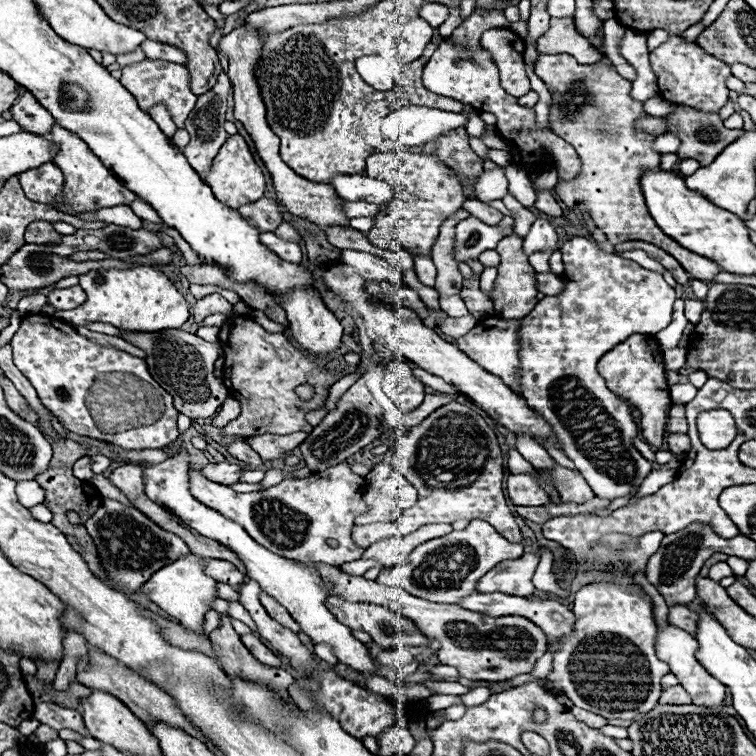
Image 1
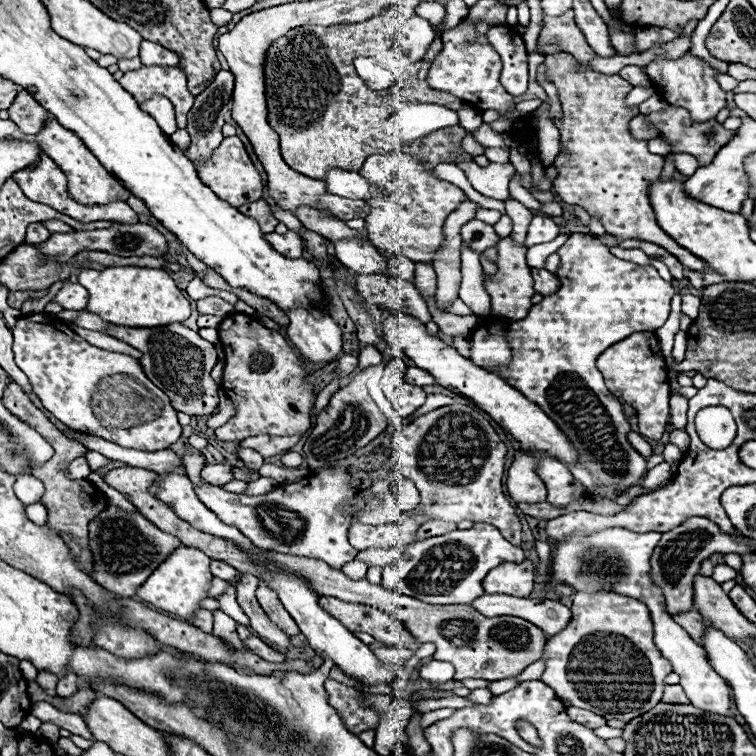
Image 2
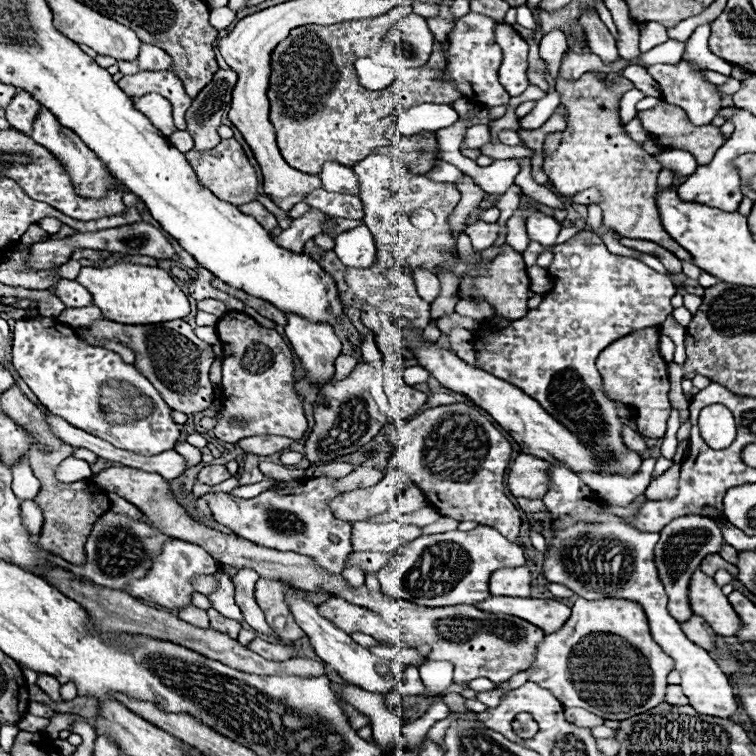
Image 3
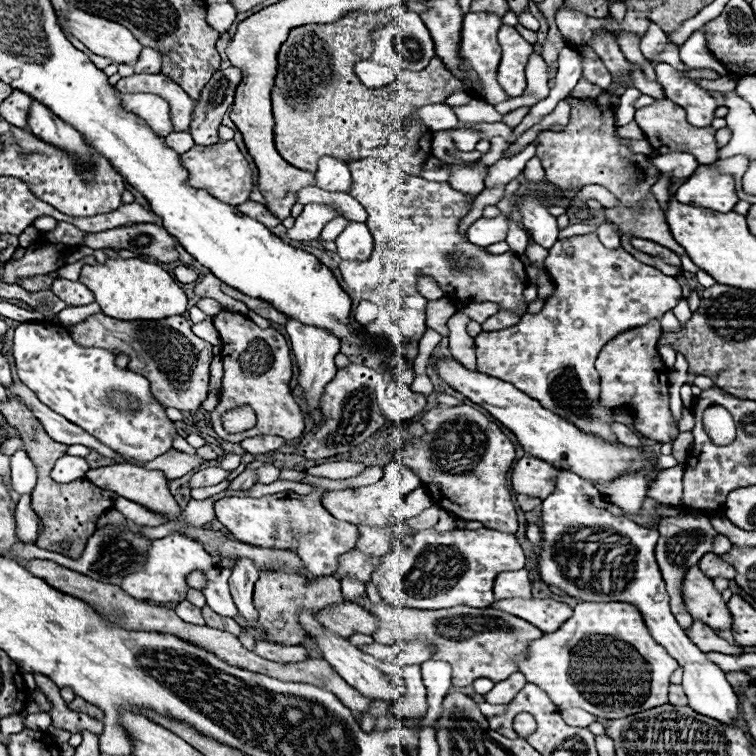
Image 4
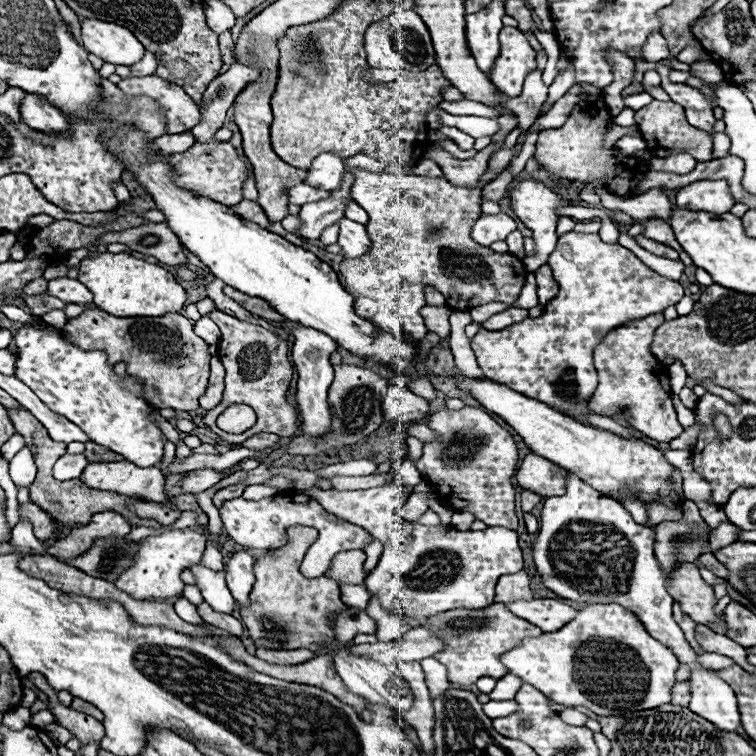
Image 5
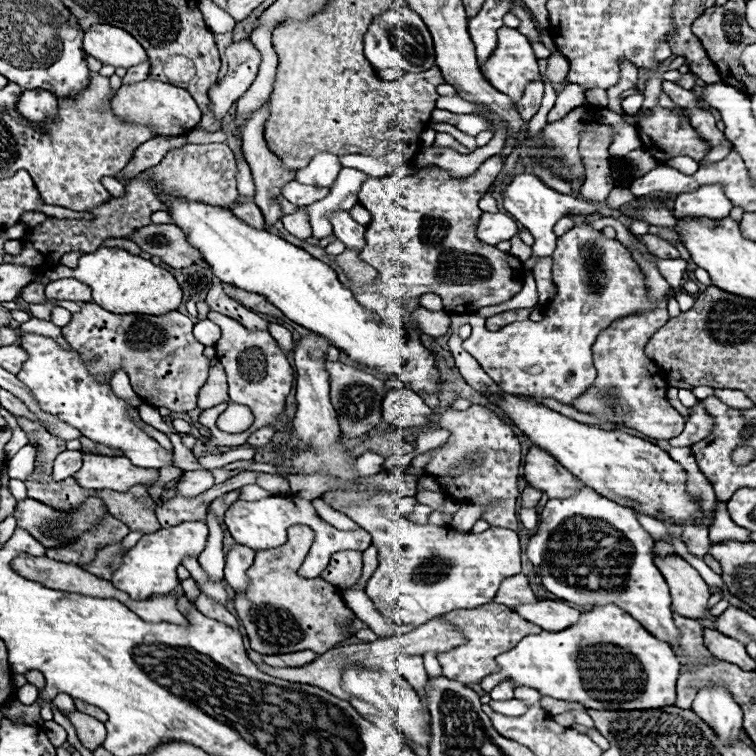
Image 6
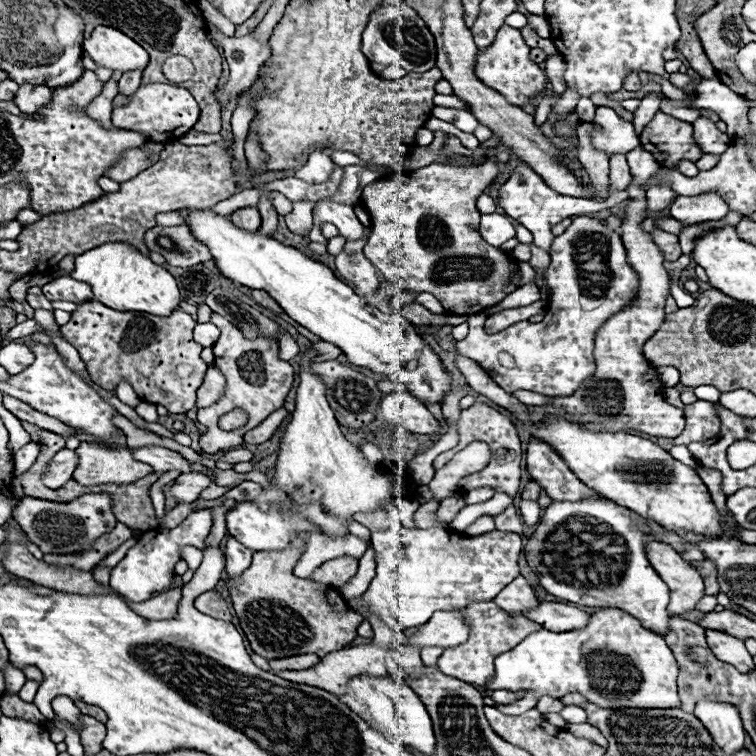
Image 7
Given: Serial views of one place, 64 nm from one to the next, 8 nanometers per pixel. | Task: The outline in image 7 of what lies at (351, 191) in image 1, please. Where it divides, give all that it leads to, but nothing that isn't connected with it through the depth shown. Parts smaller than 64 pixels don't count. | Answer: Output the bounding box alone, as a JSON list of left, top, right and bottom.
[296,152,334,184]

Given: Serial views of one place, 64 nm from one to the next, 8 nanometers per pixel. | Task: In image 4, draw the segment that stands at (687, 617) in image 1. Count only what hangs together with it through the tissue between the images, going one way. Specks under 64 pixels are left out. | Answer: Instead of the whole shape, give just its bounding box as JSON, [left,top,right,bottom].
[688,622,744,656]

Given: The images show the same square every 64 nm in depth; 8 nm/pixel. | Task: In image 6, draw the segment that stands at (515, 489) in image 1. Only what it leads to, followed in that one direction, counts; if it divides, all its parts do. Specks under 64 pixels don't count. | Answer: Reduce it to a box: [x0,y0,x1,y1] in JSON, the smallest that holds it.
[524,446,584,498]

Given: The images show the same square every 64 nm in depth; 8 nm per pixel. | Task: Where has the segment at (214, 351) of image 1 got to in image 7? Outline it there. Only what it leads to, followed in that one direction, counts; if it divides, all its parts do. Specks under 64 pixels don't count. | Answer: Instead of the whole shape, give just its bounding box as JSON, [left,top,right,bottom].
[60,300,208,414]

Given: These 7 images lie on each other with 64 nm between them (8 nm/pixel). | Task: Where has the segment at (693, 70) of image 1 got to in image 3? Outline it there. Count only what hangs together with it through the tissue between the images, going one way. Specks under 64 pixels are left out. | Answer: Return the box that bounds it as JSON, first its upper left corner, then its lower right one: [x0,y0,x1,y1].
[648,62,722,126]

